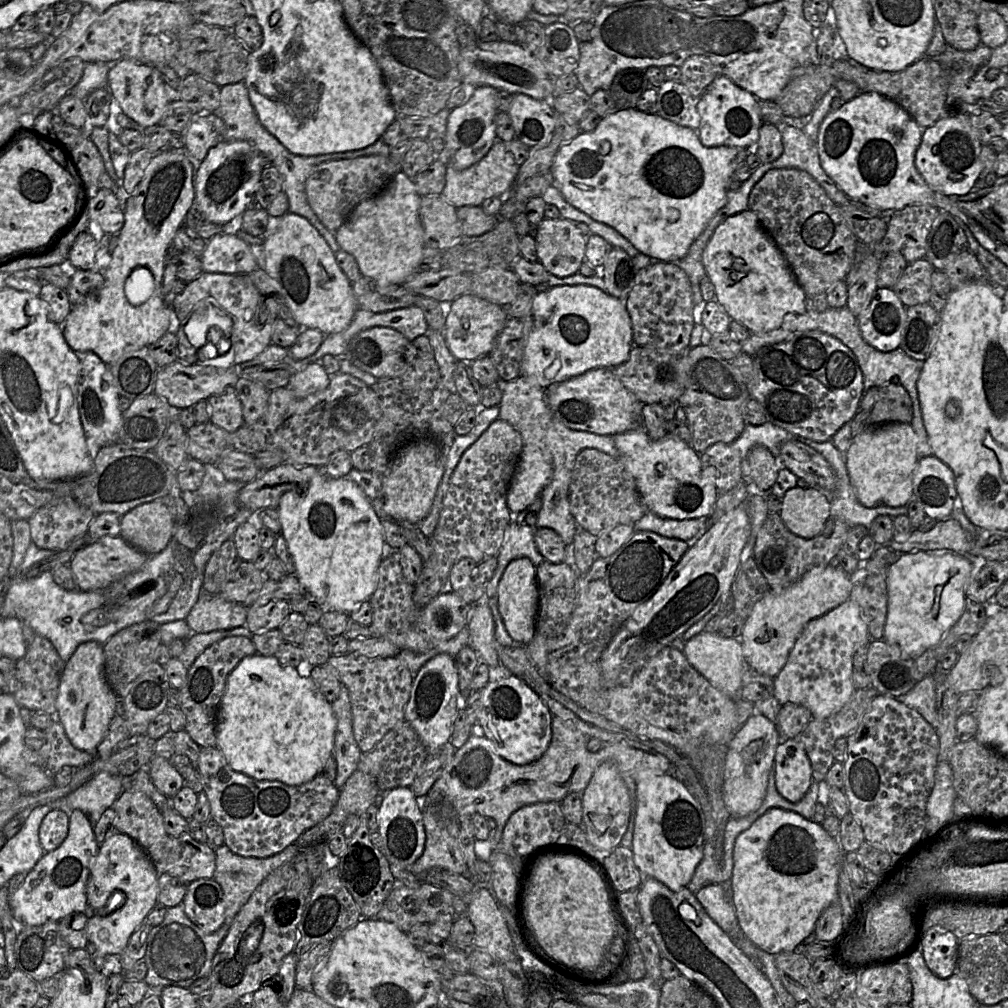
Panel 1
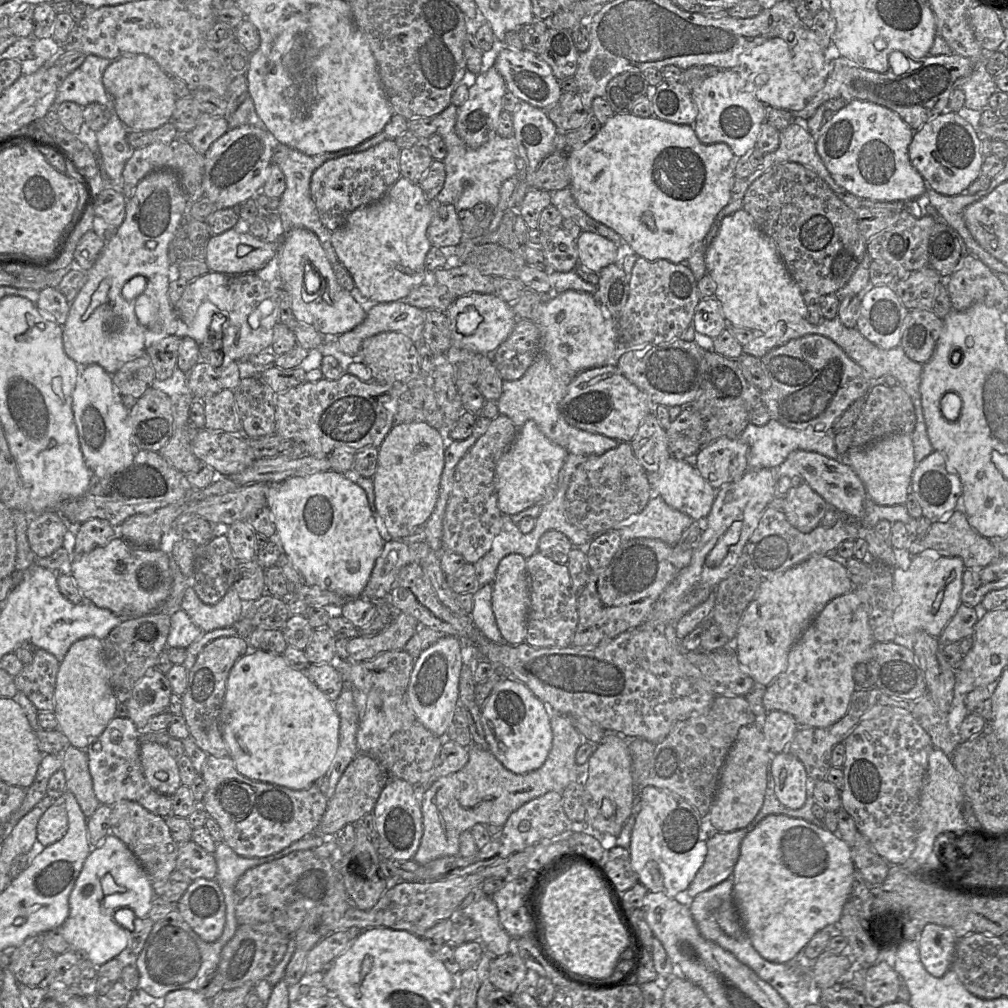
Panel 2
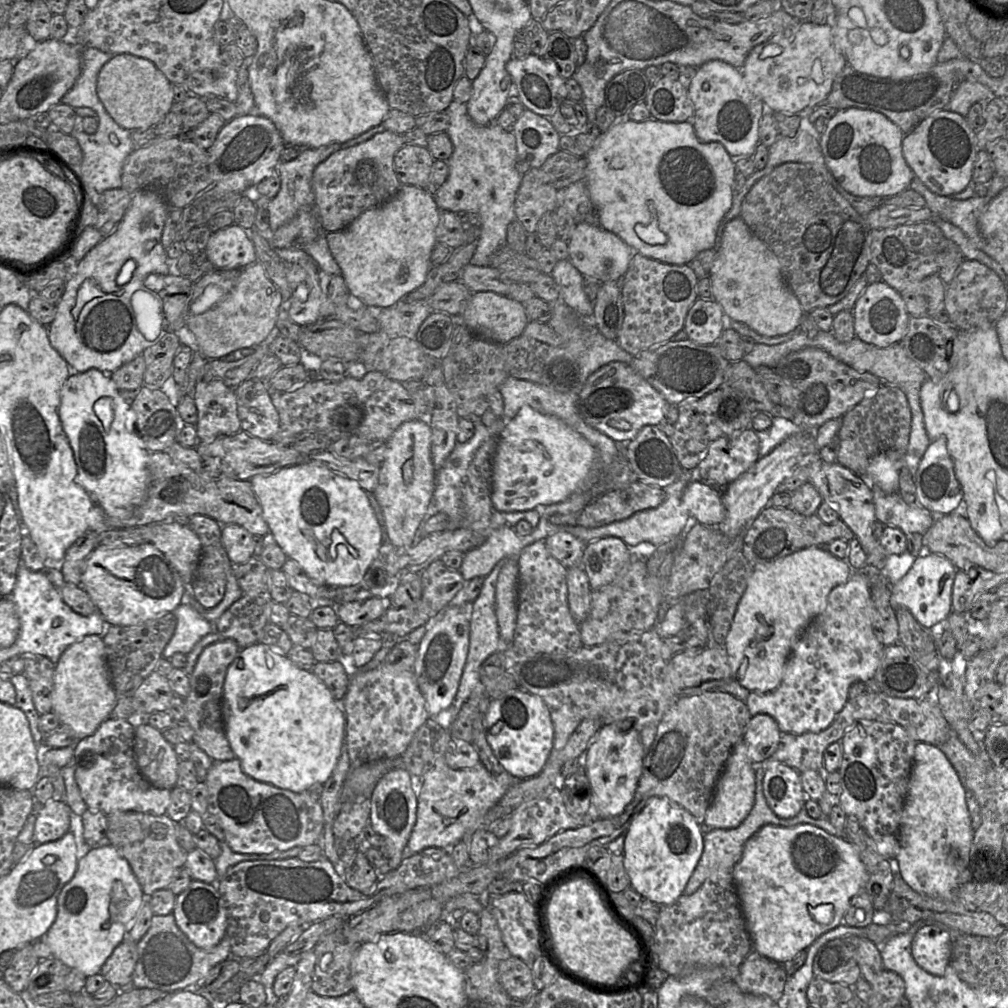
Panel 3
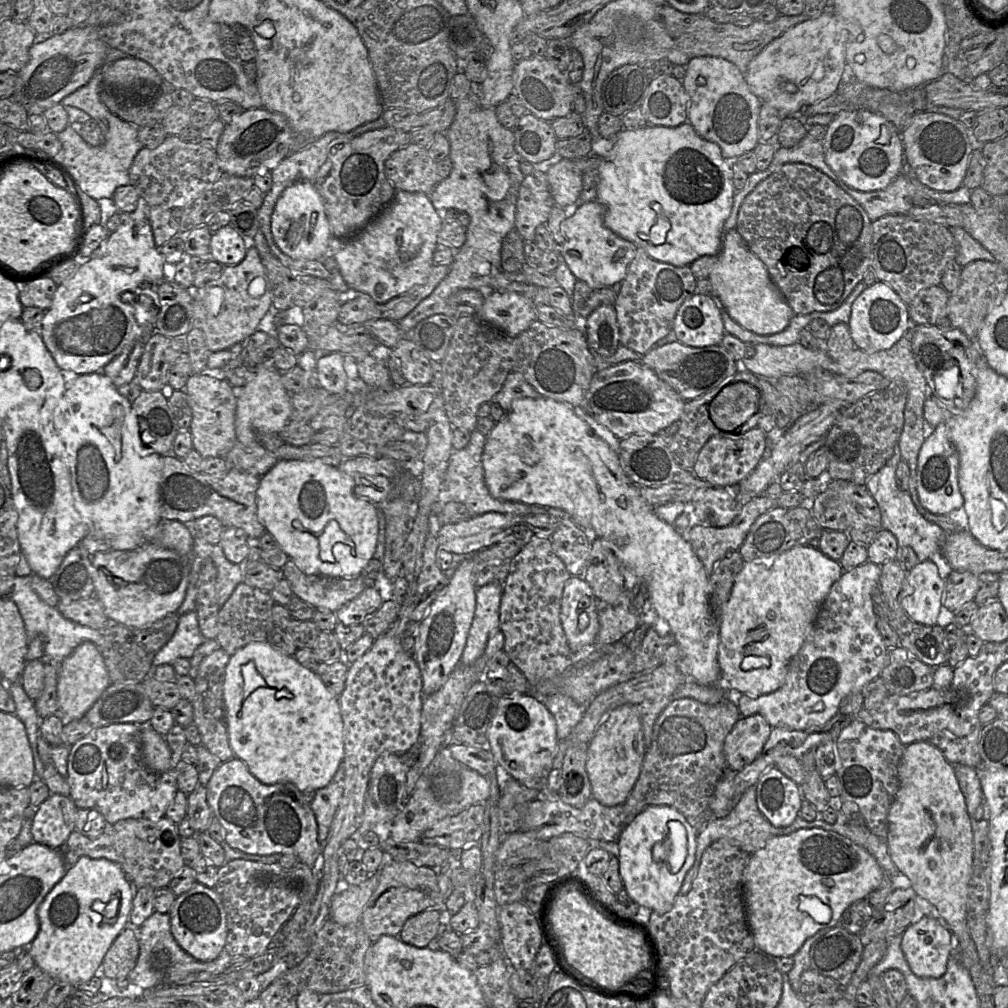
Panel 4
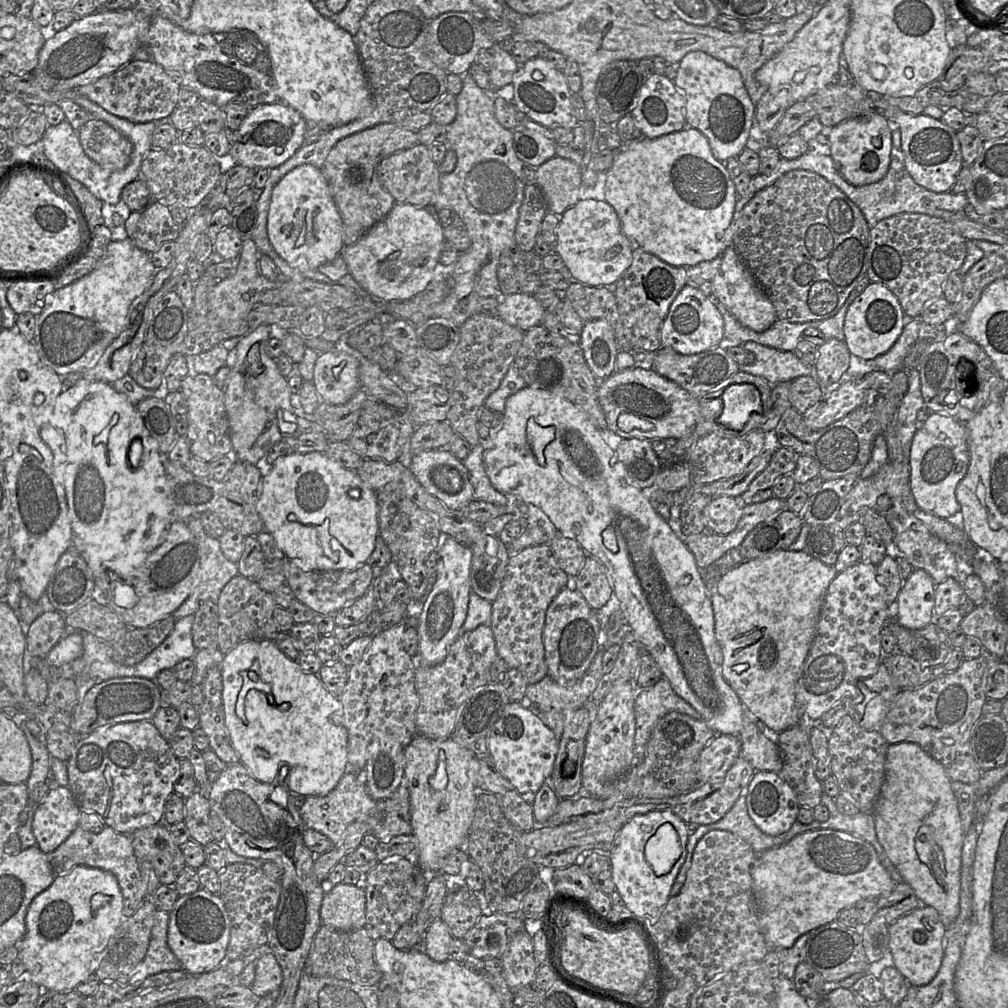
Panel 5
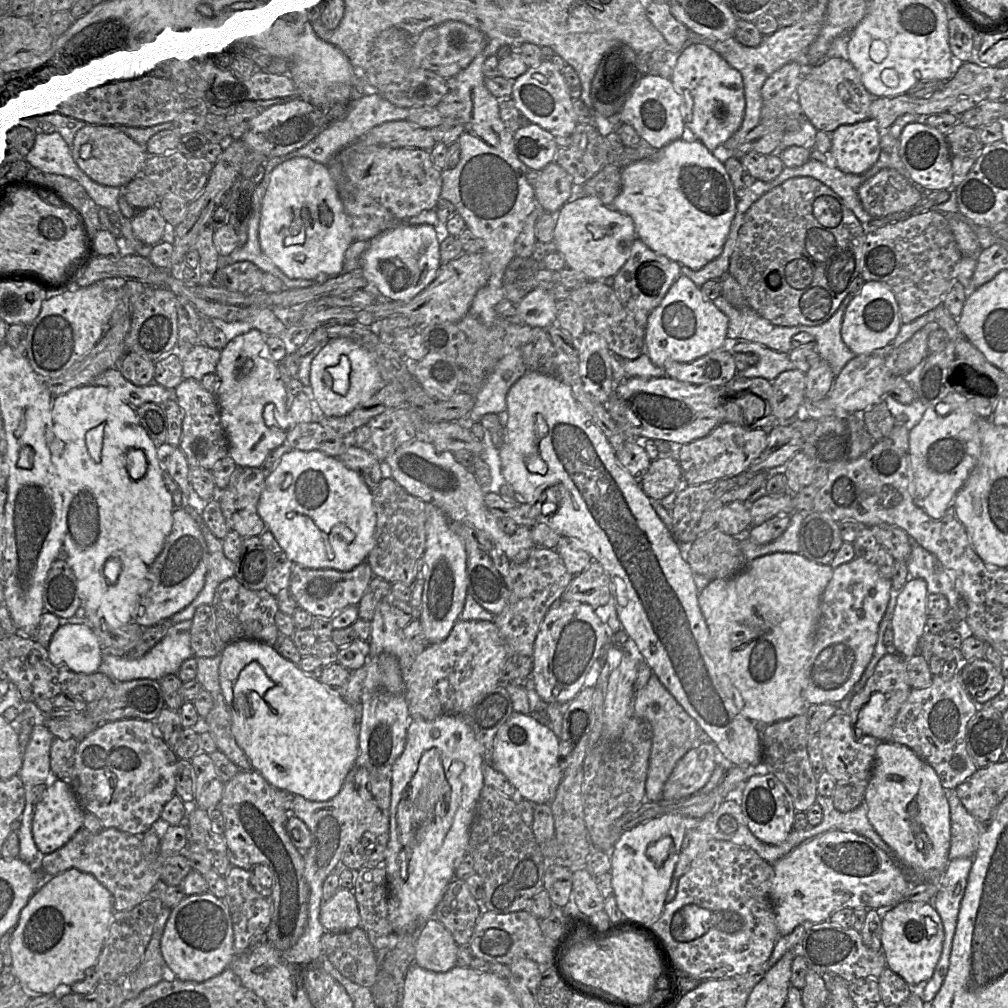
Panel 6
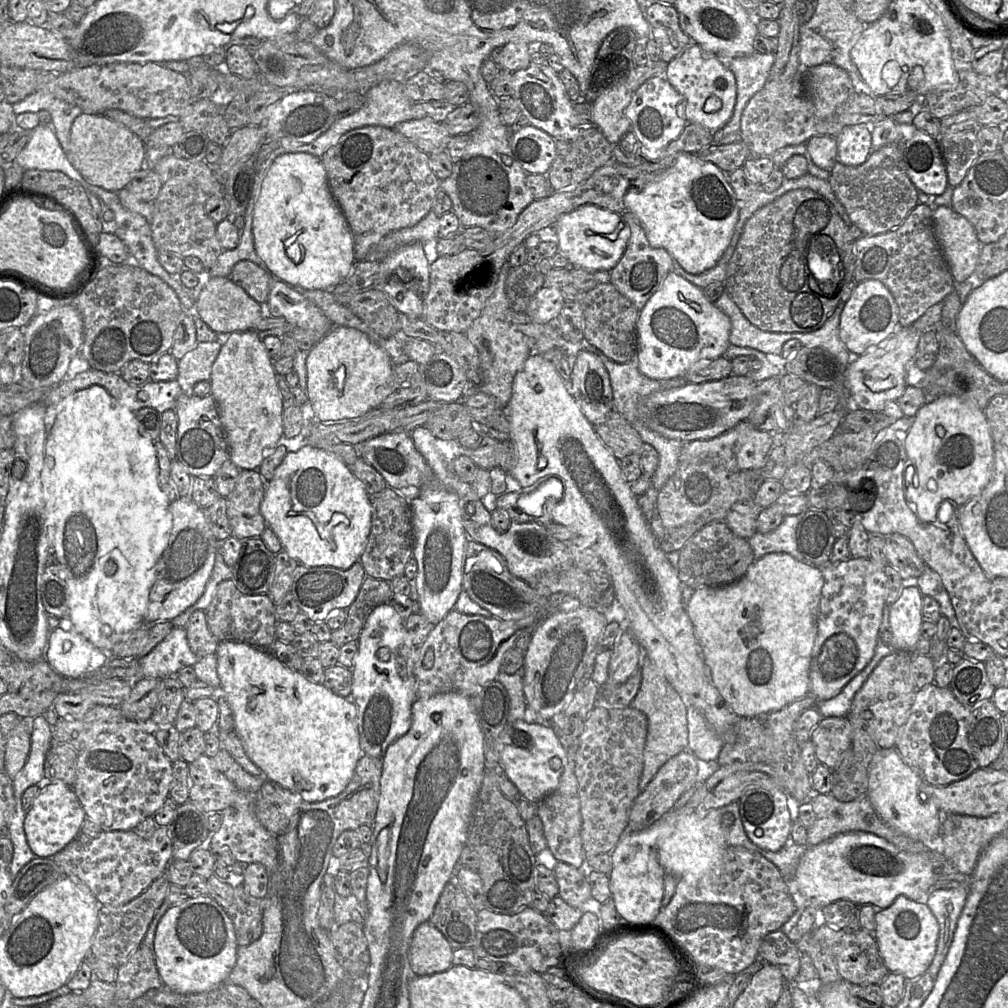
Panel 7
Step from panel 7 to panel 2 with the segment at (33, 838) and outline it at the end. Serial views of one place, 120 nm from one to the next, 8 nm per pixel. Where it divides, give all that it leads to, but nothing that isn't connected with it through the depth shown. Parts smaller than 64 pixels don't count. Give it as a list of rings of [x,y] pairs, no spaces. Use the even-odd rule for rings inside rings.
[[[56,799],[40,817],[37,824],[38,847],[46,847],[60,840],[68,830],[65,806]]]

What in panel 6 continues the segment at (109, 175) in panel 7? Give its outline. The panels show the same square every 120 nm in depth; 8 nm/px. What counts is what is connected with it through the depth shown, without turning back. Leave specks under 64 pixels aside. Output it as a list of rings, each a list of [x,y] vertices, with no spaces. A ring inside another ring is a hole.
[[[88,123],[76,132],[71,154],[80,169],[92,180],[113,187],[124,187],[134,176],[142,172],[149,156],[145,145],[137,143],[119,127]]]

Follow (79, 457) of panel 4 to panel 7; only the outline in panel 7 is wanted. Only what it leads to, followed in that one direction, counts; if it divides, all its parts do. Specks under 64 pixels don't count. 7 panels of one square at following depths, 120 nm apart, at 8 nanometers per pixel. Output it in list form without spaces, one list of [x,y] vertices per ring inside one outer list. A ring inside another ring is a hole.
[[[91,385],[90,387],[80,389],[66,398],[64,398],[58,405],[57,405],[57,415],[54,421],[54,424],[47,435],[46,443],[45,443],[45,468],[42,473],[42,479],[44,484],[44,491],[46,500],[50,506],[50,513],[52,518],[52,529],[51,529],[51,553],[56,556],[56,561],[59,563],[59,575],[60,577],[66,582],[66,588],[68,590],[68,617],[62,619],[69,619],[72,623],[72,630],[82,635],[85,639],[87,639],[91,644],[93,644],[98,649],[110,653],[112,648],[115,644],[120,642],[121,640],[125,639],[130,632],[132,632],[137,626],[140,625],[142,621],[144,621],[144,617],[148,608],[149,603],[149,593],[151,587],[153,586],[155,579],[156,579],[156,565],[164,552],[165,548],[167,547],[168,540],[170,537],[170,532],[173,524],[173,518],[170,511],[170,501],[167,495],[162,491],[159,481],[158,481],[158,474],[159,474],[159,464],[157,459],[157,452],[154,446],[154,440],[147,434],[144,430],[141,423],[137,420],[136,415],[133,411],[124,407],[117,399],[115,399],[108,390],[102,385]],[[108,560],[113,560],[117,564],[117,571],[114,575],[108,575],[105,571],[105,565]]]

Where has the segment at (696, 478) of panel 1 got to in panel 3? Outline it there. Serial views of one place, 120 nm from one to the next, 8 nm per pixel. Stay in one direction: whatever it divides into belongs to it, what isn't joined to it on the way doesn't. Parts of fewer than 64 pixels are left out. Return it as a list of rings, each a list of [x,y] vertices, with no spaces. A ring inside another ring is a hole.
[[[700,479],[691,480],[682,495],[682,501],[698,522],[706,526],[718,526],[726,517],[722,490]]]

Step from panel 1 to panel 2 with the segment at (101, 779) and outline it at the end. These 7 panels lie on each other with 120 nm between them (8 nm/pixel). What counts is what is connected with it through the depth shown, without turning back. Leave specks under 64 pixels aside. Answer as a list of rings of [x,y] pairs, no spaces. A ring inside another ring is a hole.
[[[69,745],[62,753],[61,769],[65,773],[67,790],[73,793],[85,817],[91,817],[101,803],[98,801],[94,793],[86,750],[81,750]]]

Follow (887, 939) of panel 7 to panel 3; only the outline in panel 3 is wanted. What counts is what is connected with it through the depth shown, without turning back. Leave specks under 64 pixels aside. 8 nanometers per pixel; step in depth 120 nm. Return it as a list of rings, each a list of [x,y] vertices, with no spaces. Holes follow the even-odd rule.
[[[942,924],[924,925],[912,940],[912,955],[926,972],[943,976],[950,963],[953,934]]]

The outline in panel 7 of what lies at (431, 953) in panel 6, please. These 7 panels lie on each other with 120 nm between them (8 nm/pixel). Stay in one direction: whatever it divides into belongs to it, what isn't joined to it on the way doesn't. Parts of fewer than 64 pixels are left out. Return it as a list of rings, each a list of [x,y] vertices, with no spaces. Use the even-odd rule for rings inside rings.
[[[430,921],[420,924],[409,948],[411,969],[417,976],[432,975],[453,965],[453,952],[444,935]]]

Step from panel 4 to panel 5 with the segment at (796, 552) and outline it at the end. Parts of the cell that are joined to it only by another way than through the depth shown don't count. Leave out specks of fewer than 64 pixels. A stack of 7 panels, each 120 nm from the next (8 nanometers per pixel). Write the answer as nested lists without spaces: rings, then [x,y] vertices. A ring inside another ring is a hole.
[[[788,548],[744,560],[724,574],[711,592],[715,637],[723,655],[723,677],[770,733],[806,722],[796,703],[796,684],[816,634],[825,594],[836,575],[834,566],[824,564],[805,550]]]

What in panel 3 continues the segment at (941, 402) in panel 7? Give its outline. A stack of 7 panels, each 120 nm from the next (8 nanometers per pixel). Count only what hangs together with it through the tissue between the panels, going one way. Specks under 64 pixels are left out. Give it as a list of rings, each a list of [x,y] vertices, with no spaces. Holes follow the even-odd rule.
[[[945,437],[930,442],[913,480],[917,502],[924,509],[948,515],[959,506],[963,493]]]

